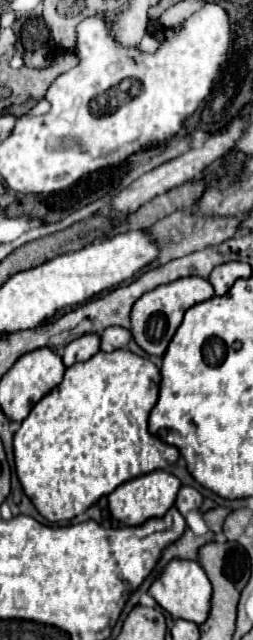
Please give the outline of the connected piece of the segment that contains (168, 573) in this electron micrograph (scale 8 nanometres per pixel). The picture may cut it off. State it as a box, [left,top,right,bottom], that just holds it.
[149,560,213,624]

